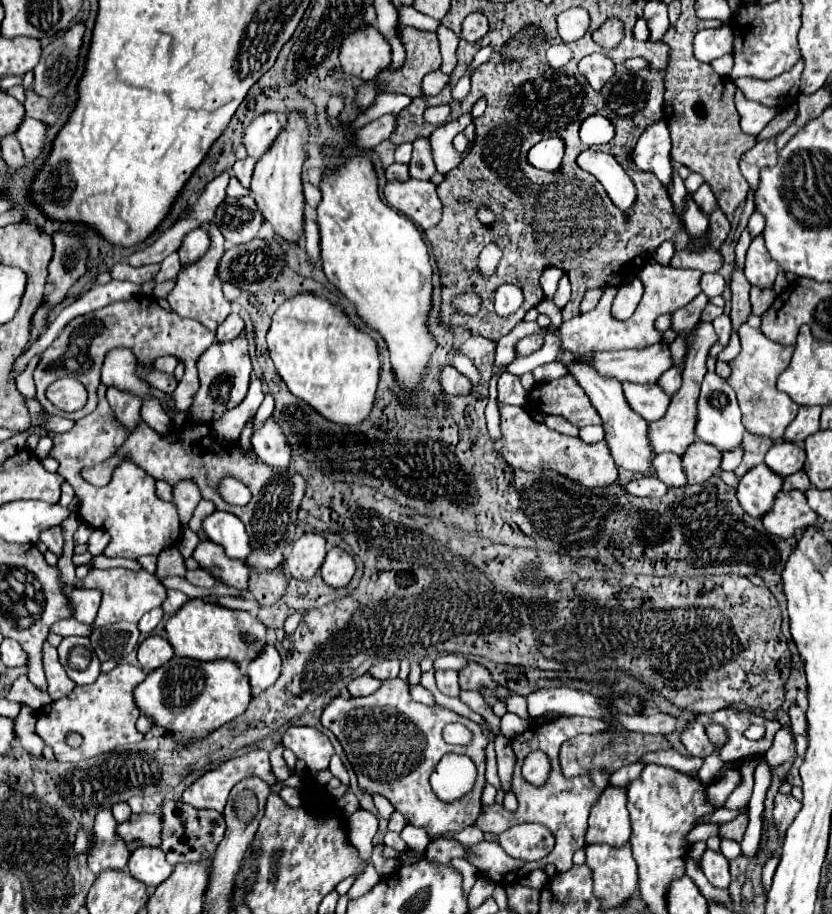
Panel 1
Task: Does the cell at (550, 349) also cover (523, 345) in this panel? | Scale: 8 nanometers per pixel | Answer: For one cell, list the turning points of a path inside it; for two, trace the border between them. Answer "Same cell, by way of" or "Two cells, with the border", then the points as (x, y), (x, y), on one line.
Two cells, with the border (516, 356), (522, 357), (525, 355), (529, 355), (530, 352), (539, 350), (543, 344), (543, 335)

